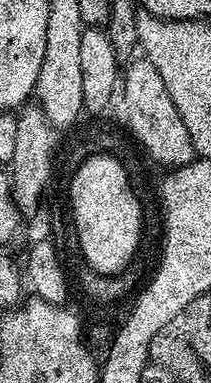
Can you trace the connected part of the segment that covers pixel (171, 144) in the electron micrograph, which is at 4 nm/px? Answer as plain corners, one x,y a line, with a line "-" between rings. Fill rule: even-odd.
145,56
135,57
121,75
120,98
121,94
122,102
126,105
126,122
134,133
133,141
142,150
146,149
156,161
163,162
166,168
186,166
195,161
192,136
188,136
188,128
184,128
180,112
176,112
176,104
172,104
172,96
168,96
168,88
160,72
156,72
156,64
149,62

